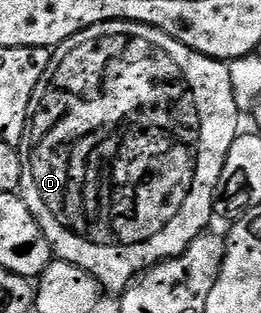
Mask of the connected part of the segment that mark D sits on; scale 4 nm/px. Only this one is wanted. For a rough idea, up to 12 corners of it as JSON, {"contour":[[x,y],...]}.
{"contour":[[149,24],[56,45],[18,195],[105,293],[214,220],[225,61]]}

